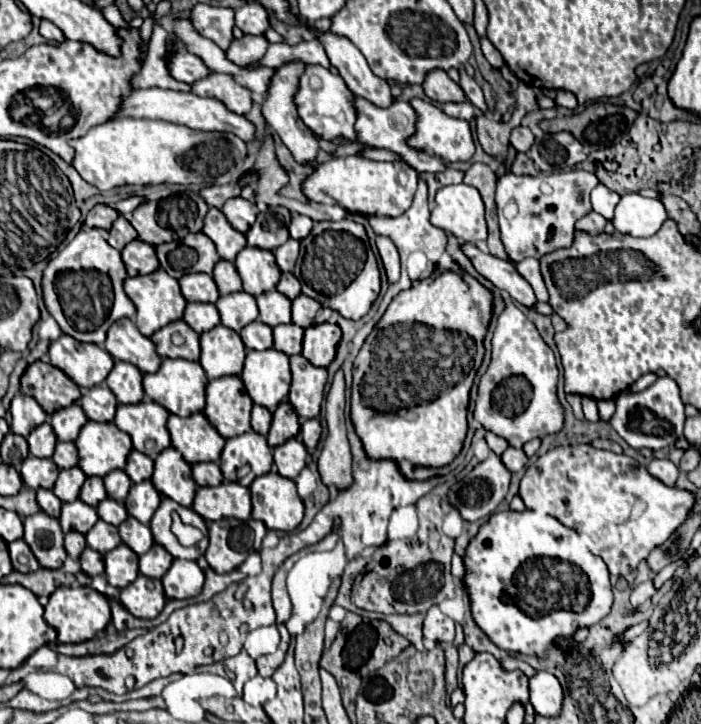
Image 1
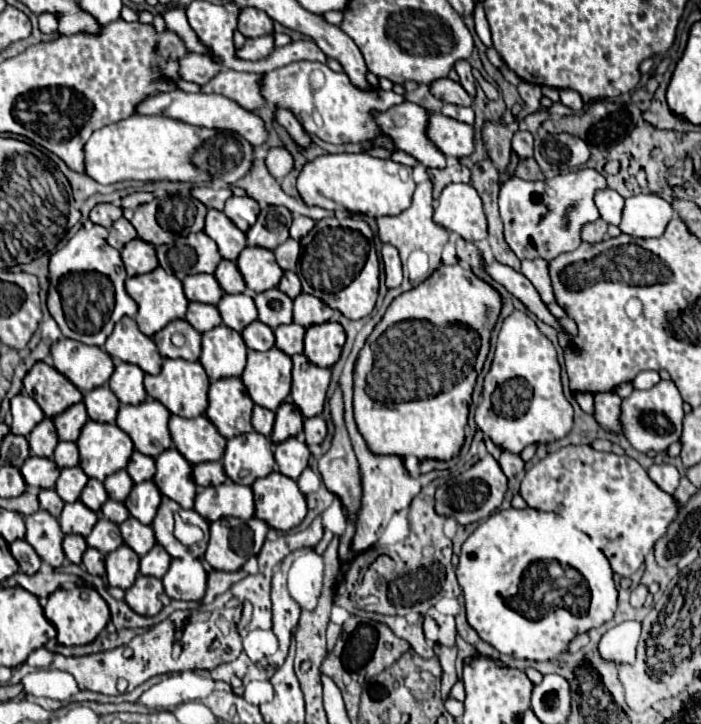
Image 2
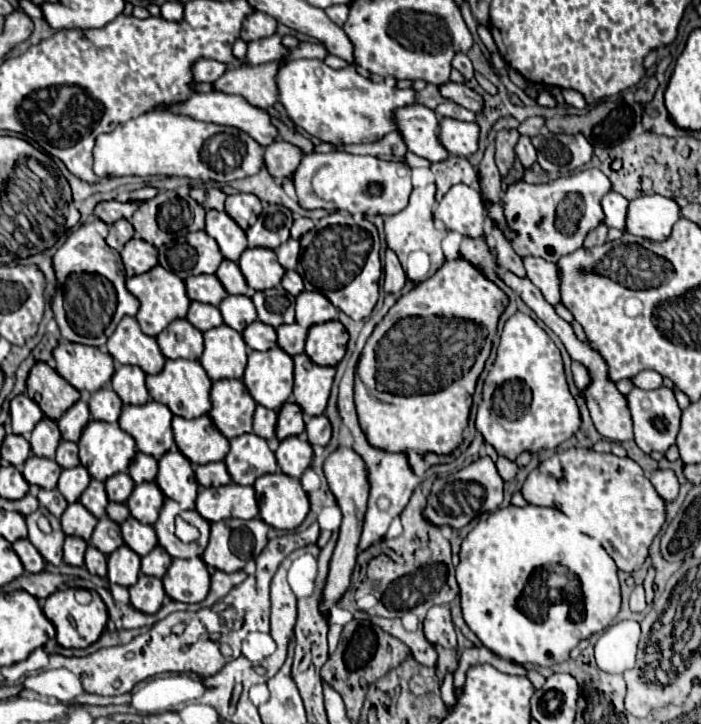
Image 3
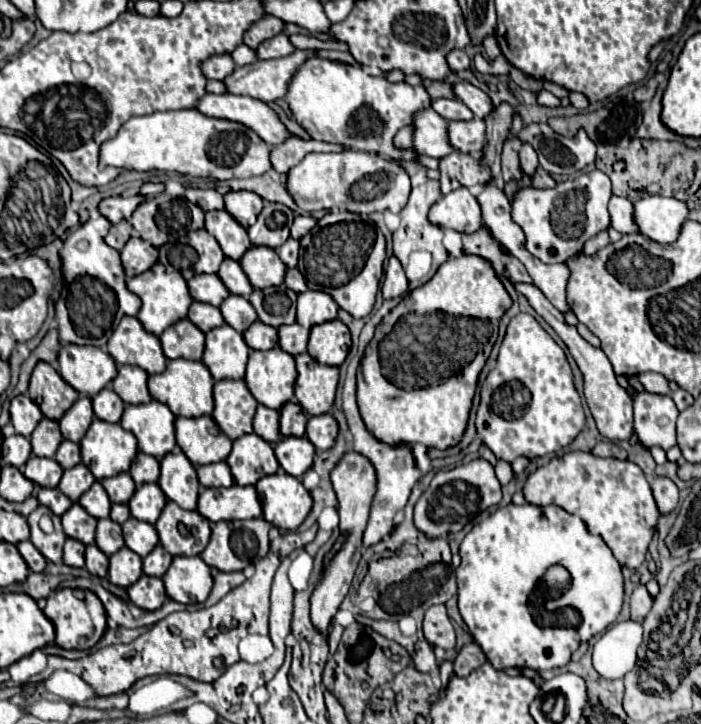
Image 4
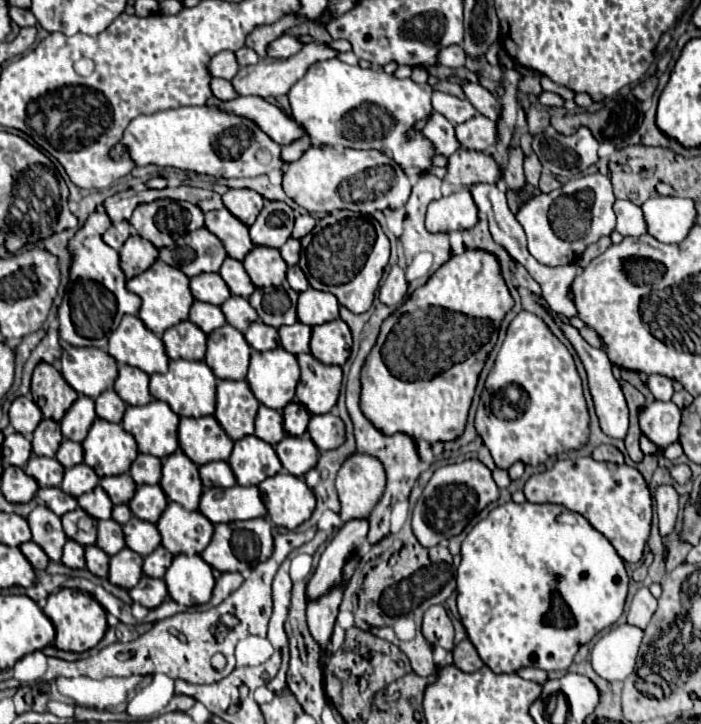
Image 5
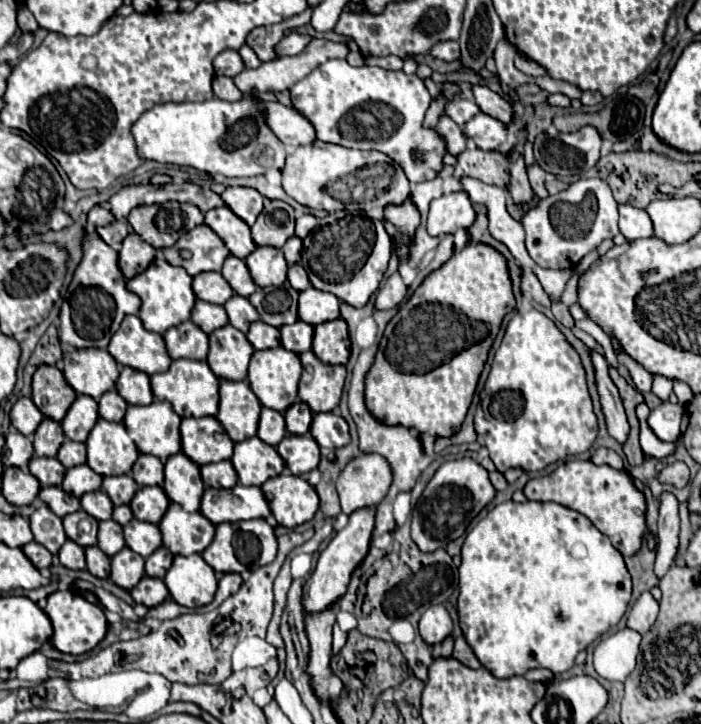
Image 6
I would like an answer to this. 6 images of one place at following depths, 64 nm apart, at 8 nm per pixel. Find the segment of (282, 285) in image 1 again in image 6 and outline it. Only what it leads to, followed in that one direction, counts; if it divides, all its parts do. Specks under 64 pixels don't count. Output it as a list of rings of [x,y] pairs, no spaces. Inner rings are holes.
[[[294,264],[294,266],[290,266],[290,270],[288,270],[288,282],[290,282],[290,286],[294,288],[294,290],[306,290],[308,286],[310,286],[310,280],[308,280],[308,274],[306,274],[306,270],[300,266],[300,264]]]

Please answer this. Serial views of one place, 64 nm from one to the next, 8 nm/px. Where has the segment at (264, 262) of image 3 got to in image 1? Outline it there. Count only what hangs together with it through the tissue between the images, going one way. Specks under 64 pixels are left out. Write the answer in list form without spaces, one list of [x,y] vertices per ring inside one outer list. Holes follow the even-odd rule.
[[[246,246],[238,252],[234,266],[242,278],[242,290],[252,296],[276,288],[280,280],[280,270],[270,250],[254,250]]]

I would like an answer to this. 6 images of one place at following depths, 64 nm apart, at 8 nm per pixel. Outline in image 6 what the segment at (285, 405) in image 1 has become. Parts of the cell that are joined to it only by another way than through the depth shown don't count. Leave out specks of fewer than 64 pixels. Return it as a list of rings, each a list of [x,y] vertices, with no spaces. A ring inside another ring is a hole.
[[[296,402],[284,412],[284,418],[290,434],[306,434],[310,430],[312,410],[304,402]]]

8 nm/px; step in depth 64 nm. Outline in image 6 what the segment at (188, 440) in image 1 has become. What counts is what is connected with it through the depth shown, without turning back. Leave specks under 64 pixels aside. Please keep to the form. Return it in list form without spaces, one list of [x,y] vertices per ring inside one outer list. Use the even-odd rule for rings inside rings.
[[[214,416],[182,418],[180,438],[184,454],[198,466],[228,460],[232,456],[234,442],[230,442],[222,424]]]

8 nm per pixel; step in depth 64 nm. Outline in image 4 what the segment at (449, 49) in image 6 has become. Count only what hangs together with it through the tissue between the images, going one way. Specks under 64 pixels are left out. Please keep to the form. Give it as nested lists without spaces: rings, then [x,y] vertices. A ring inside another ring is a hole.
[[[452,50],[448,54],[448,64],[452,70],[470,70],[472,68],[472,62],[464,50]]]

